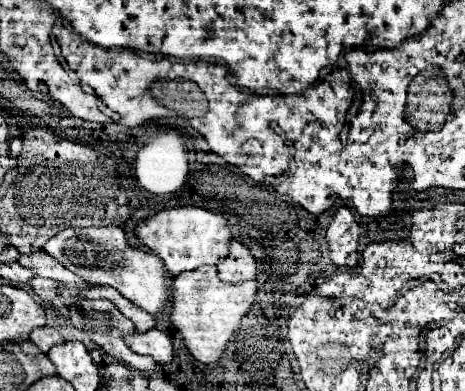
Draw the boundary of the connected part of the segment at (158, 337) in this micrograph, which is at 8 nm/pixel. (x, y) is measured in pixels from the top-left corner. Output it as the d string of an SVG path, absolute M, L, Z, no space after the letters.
M156 328L148 330L148 332L134 332L130 336L124 336L124 342L136 354L152 356L158 364L172 362L172 358L174 358L172 334L170 332L160 332Z

